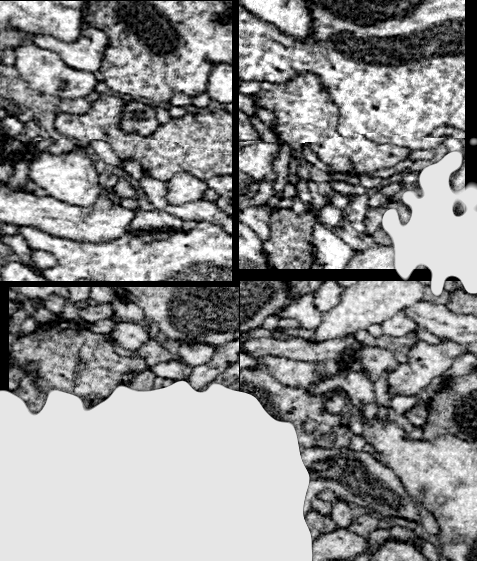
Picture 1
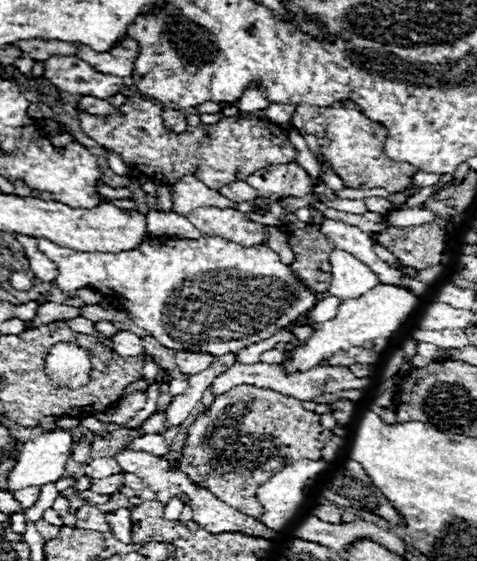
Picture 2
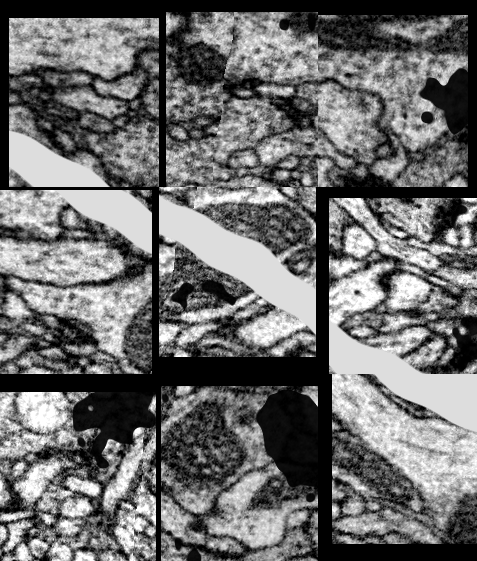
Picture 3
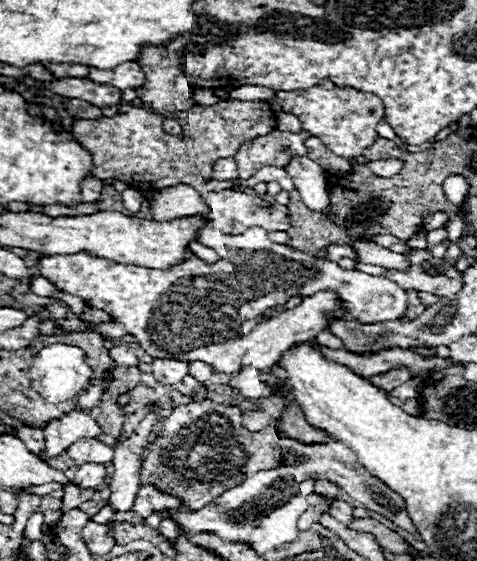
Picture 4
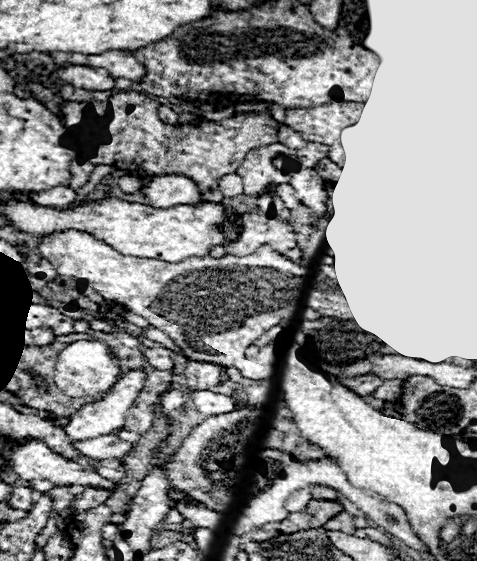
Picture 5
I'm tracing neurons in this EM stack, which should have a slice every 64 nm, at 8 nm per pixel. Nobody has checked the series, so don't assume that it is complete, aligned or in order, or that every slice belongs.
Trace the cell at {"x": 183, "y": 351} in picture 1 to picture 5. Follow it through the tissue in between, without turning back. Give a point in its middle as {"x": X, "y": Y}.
{"x": 198, "y": 376}

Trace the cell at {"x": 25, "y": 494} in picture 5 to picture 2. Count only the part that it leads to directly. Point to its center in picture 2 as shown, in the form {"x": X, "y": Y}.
{"x": 28, "y": 498}

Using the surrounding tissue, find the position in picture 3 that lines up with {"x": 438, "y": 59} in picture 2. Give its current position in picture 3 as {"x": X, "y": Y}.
{"x": 423, "y": 29}

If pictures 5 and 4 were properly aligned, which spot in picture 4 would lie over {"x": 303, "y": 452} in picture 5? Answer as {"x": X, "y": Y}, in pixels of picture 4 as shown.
{"x": 305, "y": 442}

